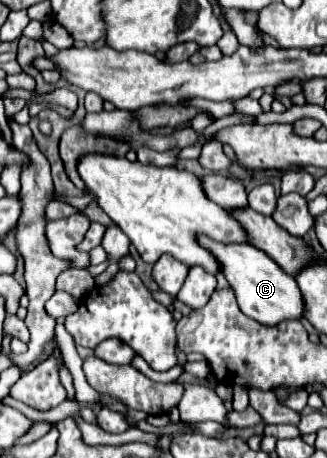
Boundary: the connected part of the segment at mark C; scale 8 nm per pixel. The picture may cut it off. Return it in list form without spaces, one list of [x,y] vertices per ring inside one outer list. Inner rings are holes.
[[[200,237],[200,243],[214,251],[214,257],[222,265],[222,273],[234,289],[244,315],[270,327],[276,327],[280,321],[304,319],[304,299],[296,279],[286,275],[286,271],[282,271],[264,251],[250,245],[222,245],[206,237]]]

